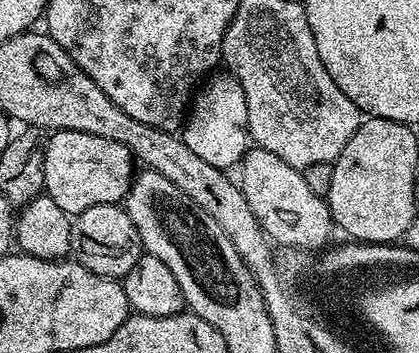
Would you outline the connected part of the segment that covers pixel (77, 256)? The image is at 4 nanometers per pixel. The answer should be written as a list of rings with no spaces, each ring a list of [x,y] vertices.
[[[100,204],[76,213],[72,217],[72,259],[100,276],[124,278],[137,265],[143,255],[139,230],[131,222],[129,213],[121,204]]]

